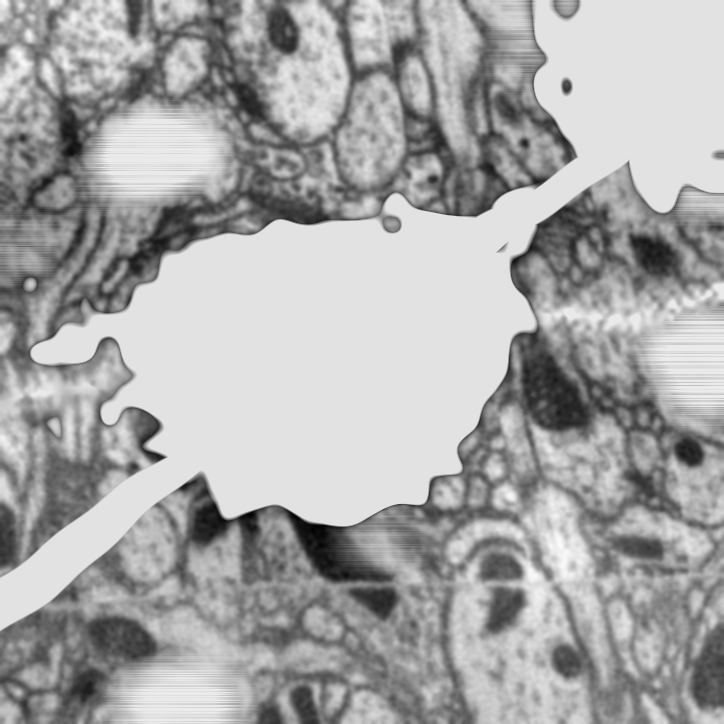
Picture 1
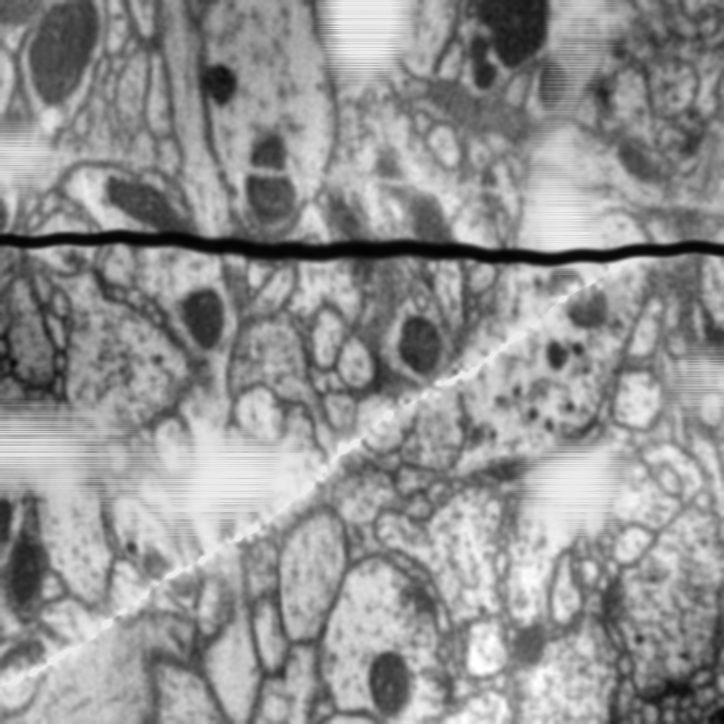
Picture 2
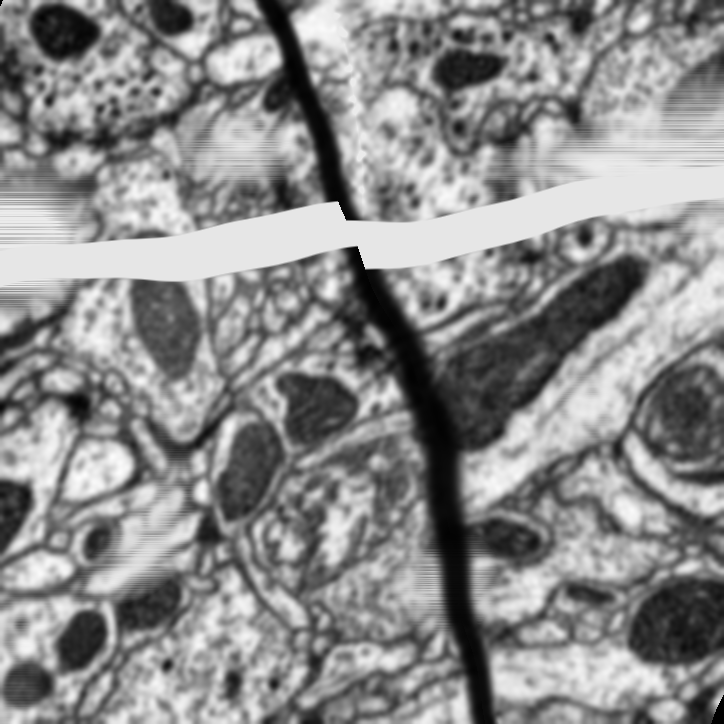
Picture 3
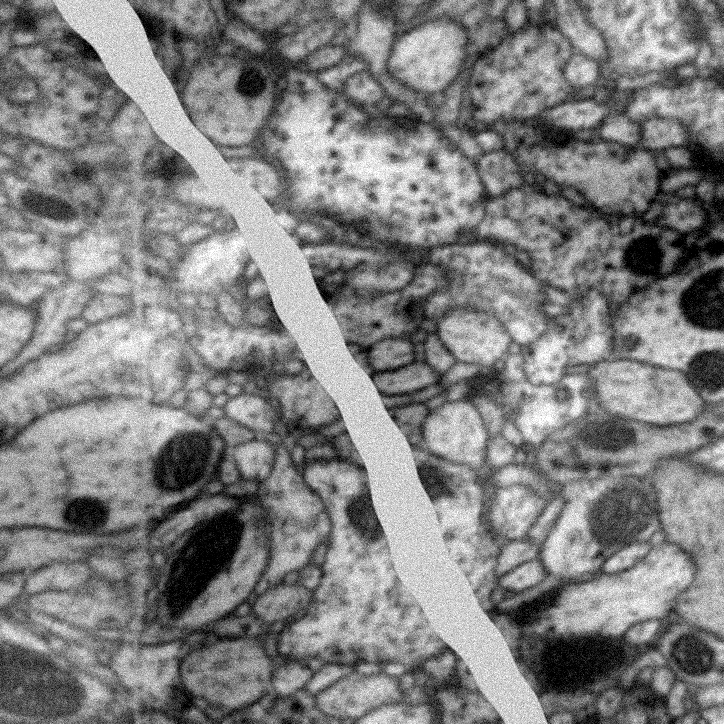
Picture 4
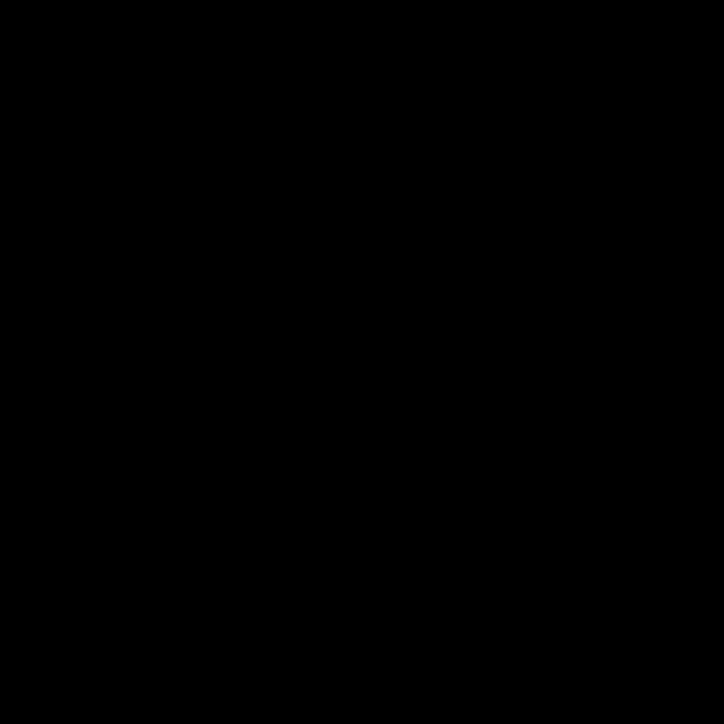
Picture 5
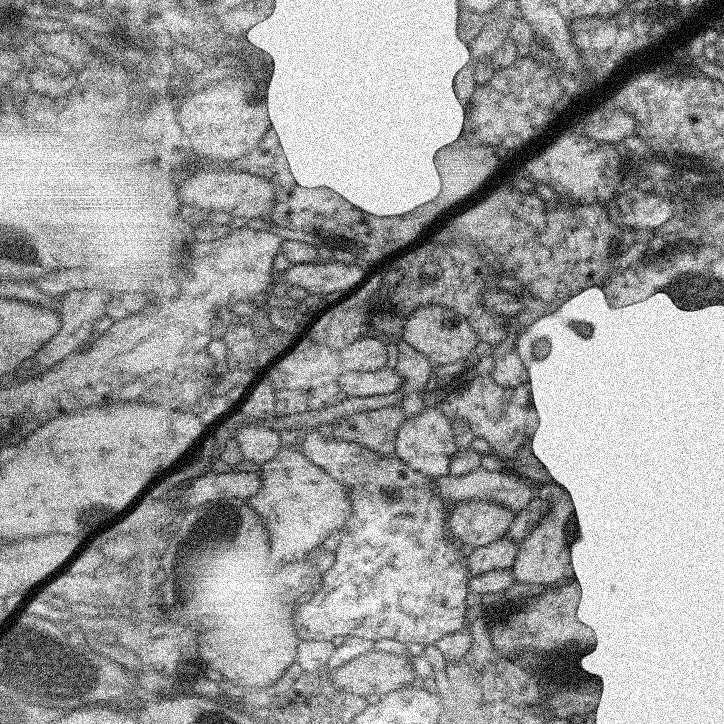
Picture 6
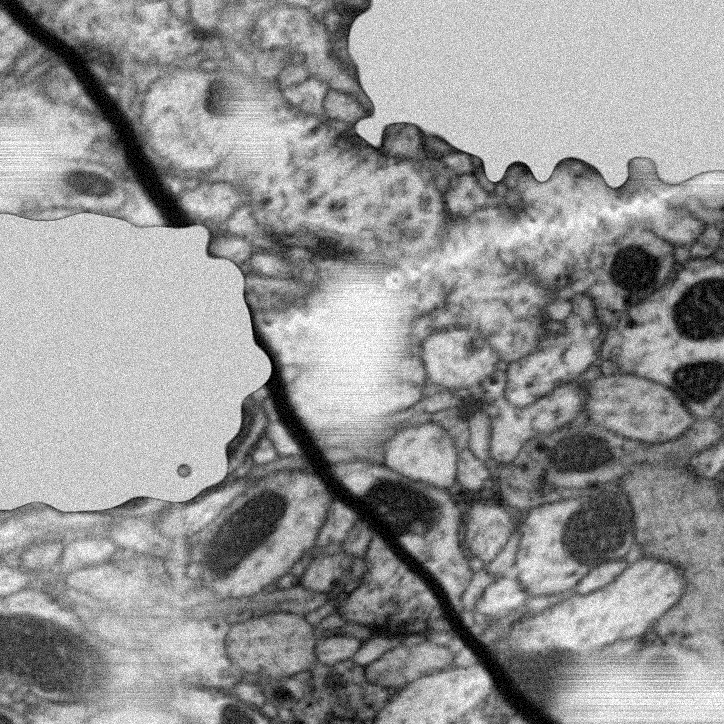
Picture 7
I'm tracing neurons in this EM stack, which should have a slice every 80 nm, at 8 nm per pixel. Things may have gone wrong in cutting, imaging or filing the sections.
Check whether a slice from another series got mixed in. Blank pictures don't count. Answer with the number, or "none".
3

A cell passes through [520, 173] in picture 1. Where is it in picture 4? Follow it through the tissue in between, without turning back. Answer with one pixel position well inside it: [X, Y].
[515, 552]

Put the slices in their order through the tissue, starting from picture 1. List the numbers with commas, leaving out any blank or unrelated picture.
1, 2, 6, 4, 7

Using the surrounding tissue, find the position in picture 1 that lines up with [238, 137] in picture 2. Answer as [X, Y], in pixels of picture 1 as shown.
[537, 611]

